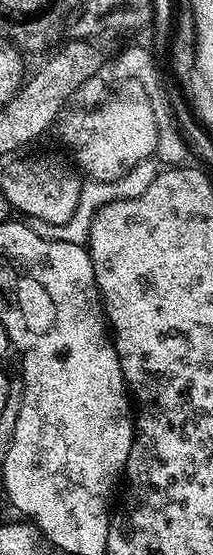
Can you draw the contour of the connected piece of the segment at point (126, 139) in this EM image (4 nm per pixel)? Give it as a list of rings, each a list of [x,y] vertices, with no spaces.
[[[122,92],[118,100],[104,101],[99,112],[78,112],[68,116],[62,136],[74,155],[73,163],[83,173],[86,171],[91,181],[118,180],[126,172],[149,161],[149,156],[153,157],[158,151],[159,133],[153,106],[138,92]]]

